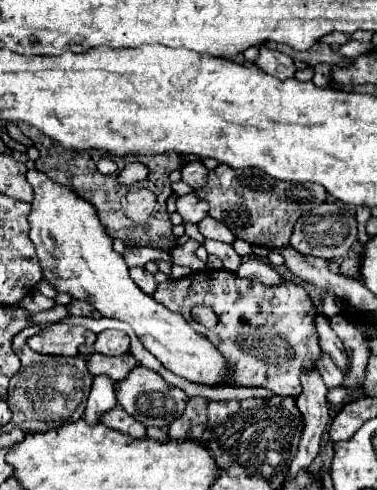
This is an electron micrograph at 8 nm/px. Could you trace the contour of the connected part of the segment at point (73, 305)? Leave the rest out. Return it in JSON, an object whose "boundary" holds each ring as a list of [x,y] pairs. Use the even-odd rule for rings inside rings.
{"boundary":[[[72,299],[68,305],[66,305],[68,313],[70,315],[86,315],[86,317],[100,317],[100,313],[96,309],[92,309],[92,305],[84,303],[84,301],[76,301]]]}

